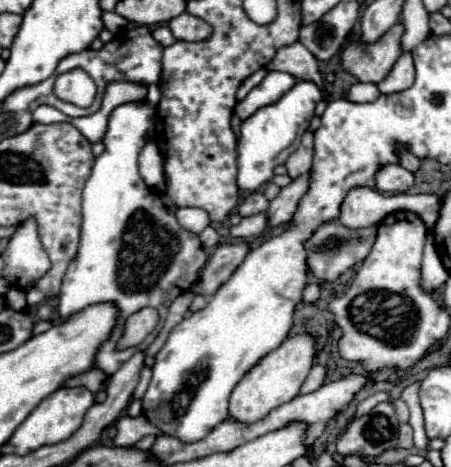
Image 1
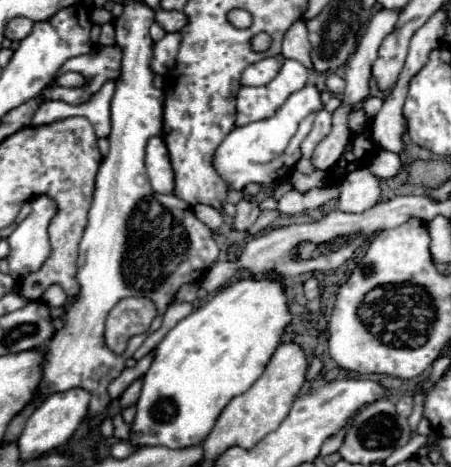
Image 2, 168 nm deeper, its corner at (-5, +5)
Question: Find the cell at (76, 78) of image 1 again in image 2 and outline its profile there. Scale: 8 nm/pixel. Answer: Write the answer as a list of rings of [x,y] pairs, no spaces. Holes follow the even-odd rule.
[[[63,73],[55,79],[55,85],[61,85],[61,87],[79,87],[83,83],[85,79],[79,73]]]

